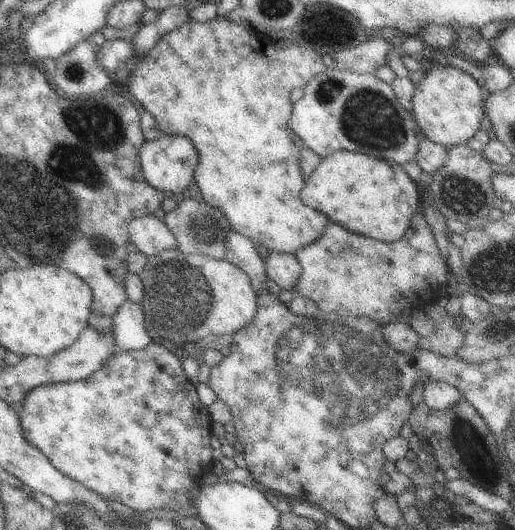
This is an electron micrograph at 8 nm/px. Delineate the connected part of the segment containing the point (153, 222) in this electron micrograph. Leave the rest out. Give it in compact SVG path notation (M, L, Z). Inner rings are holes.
M141 215L127 226L129 239L149 259L167 250L177 249L177 239L164 221L154 215Z

